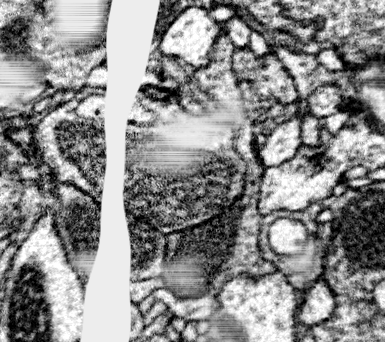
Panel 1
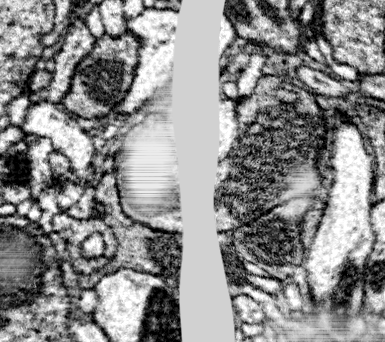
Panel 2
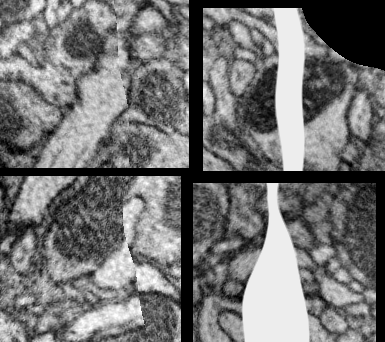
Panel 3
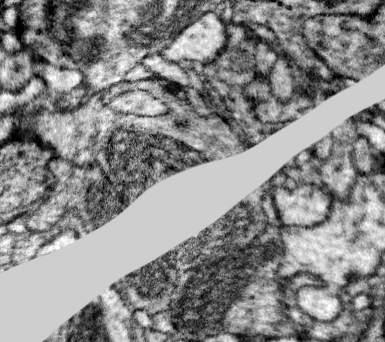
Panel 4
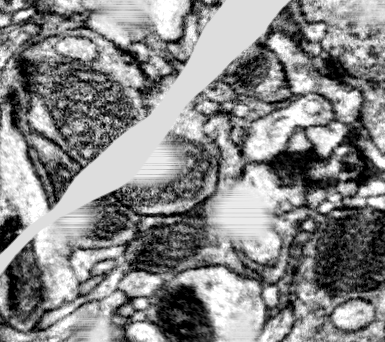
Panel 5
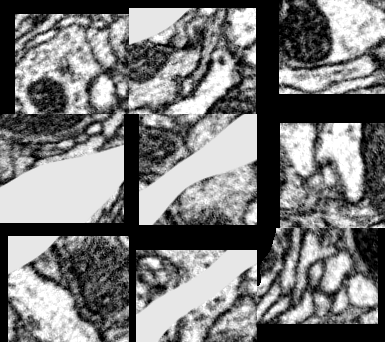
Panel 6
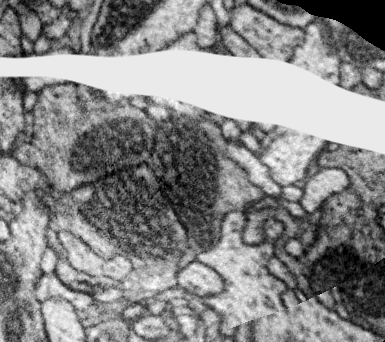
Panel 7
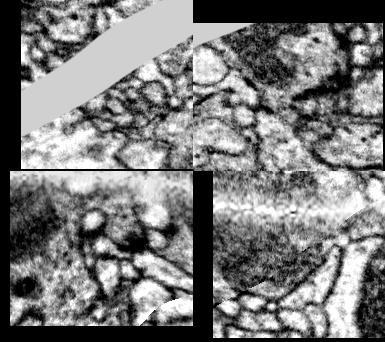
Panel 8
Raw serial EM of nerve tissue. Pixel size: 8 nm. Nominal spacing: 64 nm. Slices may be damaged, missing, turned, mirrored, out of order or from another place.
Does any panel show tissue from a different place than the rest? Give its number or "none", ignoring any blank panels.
none

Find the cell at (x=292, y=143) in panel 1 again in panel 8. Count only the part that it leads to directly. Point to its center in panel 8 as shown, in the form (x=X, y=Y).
(x=142, y=156)

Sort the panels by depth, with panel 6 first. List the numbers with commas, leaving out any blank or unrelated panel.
6, 3, 2, 5, 1, 4, 7, 8

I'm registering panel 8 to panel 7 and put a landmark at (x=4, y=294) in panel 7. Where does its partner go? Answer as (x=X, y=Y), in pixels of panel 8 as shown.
(x=258, y=52)

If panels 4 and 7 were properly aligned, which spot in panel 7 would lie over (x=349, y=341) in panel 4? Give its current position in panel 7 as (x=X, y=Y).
(x=309, y=215)

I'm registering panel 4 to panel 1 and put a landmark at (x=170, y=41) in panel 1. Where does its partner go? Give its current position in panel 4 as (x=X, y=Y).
(x=185, y=42)

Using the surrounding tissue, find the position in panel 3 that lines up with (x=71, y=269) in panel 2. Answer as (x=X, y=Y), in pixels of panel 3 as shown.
(x=323, y=194)

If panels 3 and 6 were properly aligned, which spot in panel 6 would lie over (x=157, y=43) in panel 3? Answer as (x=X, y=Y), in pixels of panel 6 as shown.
(x=97, y=36)

